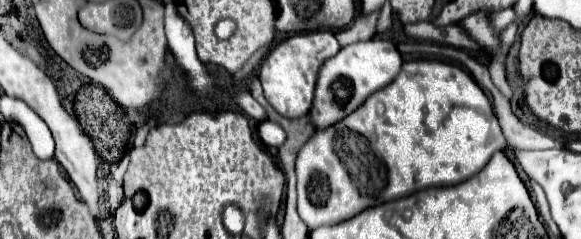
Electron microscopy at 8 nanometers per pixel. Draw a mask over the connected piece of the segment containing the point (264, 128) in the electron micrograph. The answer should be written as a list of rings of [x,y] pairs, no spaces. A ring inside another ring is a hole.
[[[272,120],[260,122],[258,134],[260,134],[260,138],[262,138],[262,142],[264,142],[266,146],[278,148],[278,146],[282,146],[282,144],[286,142],[286,132],[284,132],[284,128],[282,128],[278,122],[272,122]]]

